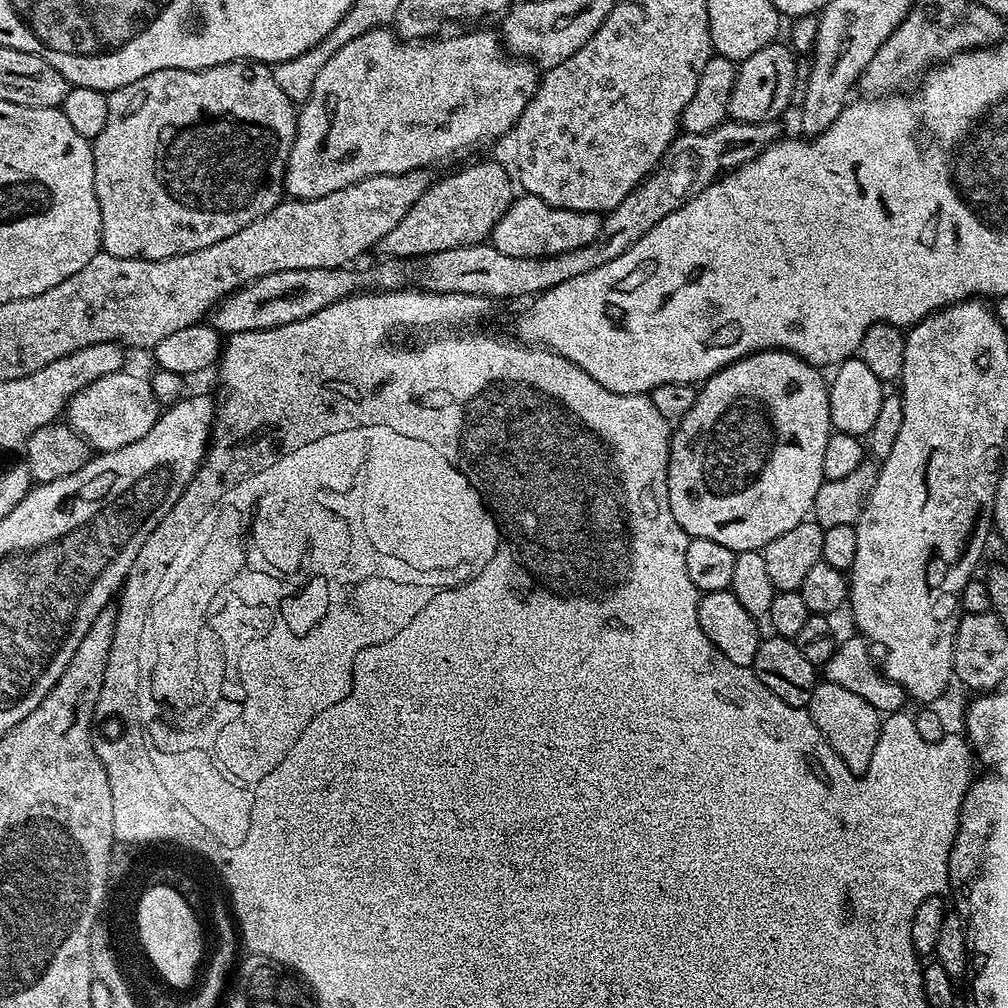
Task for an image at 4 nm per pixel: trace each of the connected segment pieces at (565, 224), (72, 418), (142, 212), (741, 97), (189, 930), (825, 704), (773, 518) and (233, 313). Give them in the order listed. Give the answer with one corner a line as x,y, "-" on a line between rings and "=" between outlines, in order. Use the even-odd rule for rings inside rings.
520,194
513,199
506,214
498,218
498,226
494,226
490,242
495,248
502,250
502,254
510,254
514,258
553,256
594,242
594,238
598,238
600,233
601,223
599,215
555,208
542,198
=
129,370
106,374
98,382
90,382
68,403
66,423
97,453
113,452
130,442
138,442
154,426
162,406
154,398
151,379
135,376
=
235,60
222,66
210,66
198,70
154,70
154,74
146,74
146,78
138,78
138,82
130,82
121,88
108,93
108,113
106,126
102,134
91,141
94,158
94,190
100,207
100,242
103,251
114,254
118,258
134,258
135,260
165,260
178,254
190,254
202,250
206,246
214,246
214,242
222,242
222,238
230,238
230,234
238,234
242,226
250,226
258,218
262,218
270,210
274,210
285,195
284,175
288,169
290,150
296,137
297,105
274,82
274,74
269,65
259,60
=
773,42
758,50
758,54
750,54
750,58
739,61
734,78
734,90
730,94
728,116
738,122
754,122
770,124
779,121
780,115
788,108
792,95
797,95
796,60
791,47
787,43
=
164,885
155,887
153,892
148,892
144,896
144,904
140,904
140,932
144,932
144,944
148,944
148,952
152,952
152,960
156,960
156,968
160,968
156,974
160,980
165,976
168,978
164,984
188,984
192,979
192,968
197,968
197,958
205,958
204,932
200,929
200,920
196,917
196,912
190,903
189,897
183,896
179,888
167,888
=
822,680
810,696
807,706
811,720
836,752
842,758
845,771
863,776
871,771
874,750
880,741
881,713
874,710
868,702
863,701
858,694
843,689
837,683
=
768,348
764,352
756,352
752,356
744,356
738,362
726,366
716,372
710,379
699,385
694,406
690,406
690,414
675,425
672,433
672,449
668,459
668,497
670,510
674,510
674,518
678,526
690,538
710,538
710,542
718,542
734,553
763,550
767,544
774,542
786,530
794,530
804,520
809,519
814,498
824,485
822,474
822,458
826,454
826,442
834,429
830,422
830,402
826,380
820,377
821,369
814,364
807,364
793,352
783,352
781,348
=
384,258
379,262
381,264
364,268
361,272
355,272
355,267
345,266
314,270
278,270
274,274
266,274
262,278
251,280
245,288
237,288
220,301
210,313
210,323
221,334
277,328
290,322
298,322
302,318
310,318
310,314
318,314
318,310
326,310
326,306
365,290
398,292
415,285
412,284
416,280
415,259

